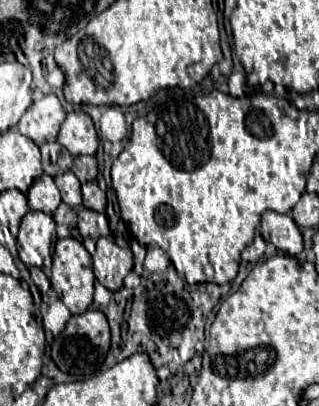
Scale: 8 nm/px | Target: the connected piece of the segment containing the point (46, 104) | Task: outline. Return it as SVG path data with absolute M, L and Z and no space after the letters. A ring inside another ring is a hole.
M50 93L32 103L32 107L18 121L18 129L22 135L30 137L36 145L40 145L44 141L56 141L58 129L64 119L66 111L62 109L58 97Z

